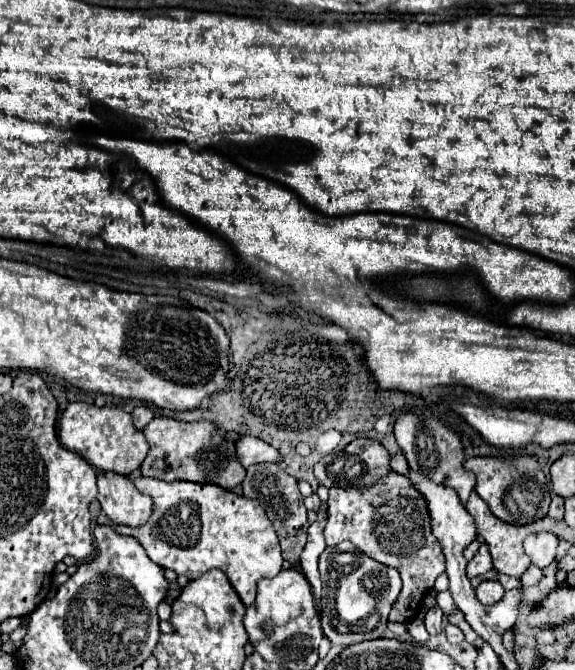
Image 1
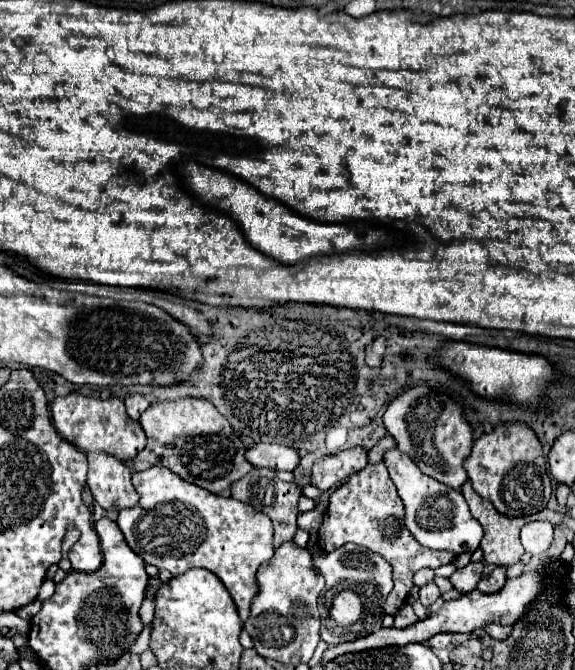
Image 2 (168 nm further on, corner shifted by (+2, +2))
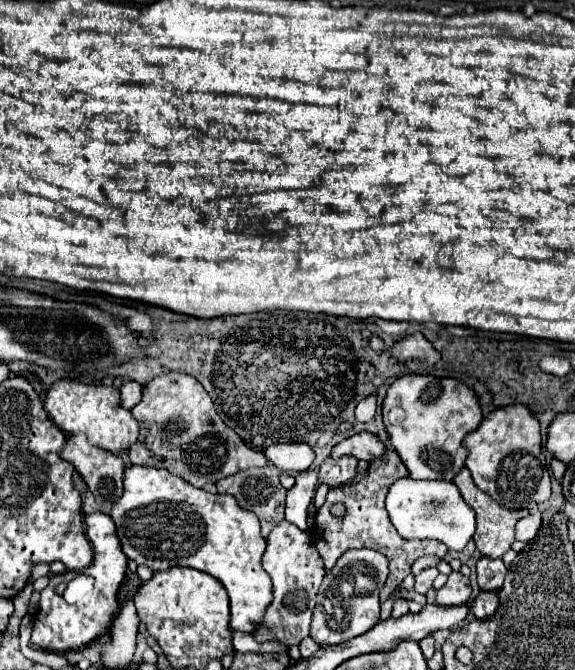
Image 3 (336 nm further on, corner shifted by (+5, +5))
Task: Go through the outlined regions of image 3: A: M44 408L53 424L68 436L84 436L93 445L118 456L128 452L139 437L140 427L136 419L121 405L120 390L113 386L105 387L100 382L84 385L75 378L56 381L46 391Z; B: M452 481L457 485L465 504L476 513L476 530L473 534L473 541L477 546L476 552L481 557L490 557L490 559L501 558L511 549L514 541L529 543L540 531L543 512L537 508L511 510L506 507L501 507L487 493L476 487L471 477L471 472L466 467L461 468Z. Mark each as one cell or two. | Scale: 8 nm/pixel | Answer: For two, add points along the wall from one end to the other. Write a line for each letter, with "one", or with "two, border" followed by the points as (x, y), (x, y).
A: one
B: two, border (531, 511), (516, 521), (514, 527), (516, 539)

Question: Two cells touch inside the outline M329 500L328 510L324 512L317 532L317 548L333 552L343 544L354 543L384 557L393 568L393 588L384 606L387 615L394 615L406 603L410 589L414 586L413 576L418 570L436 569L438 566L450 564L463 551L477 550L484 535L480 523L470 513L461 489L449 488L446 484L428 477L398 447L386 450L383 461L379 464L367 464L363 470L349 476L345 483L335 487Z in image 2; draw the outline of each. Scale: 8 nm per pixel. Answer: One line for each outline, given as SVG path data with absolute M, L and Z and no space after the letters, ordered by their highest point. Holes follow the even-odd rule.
M398 447L384 452L383 464L386 465L390 479L394 481L398 496L402 500L404 526L418 544L431 550L450 551L457 555L479 548L484 531L470 513L461 489L449 488L446 484L428 477L407 454L398 450Z
M383 461L375 465L367 464L360 472L349 476L345 483L335 487L329 500L328 510L324 512L317 532L317 548L333 552L343 544L354 543L384 557L393 568L393 588L384 606L387 615L394 615L406 603L410 589L414 586L413 576L418 570L436 569L450 564L457 556L454 552L431 550L416 542L404 526L404 506Z

